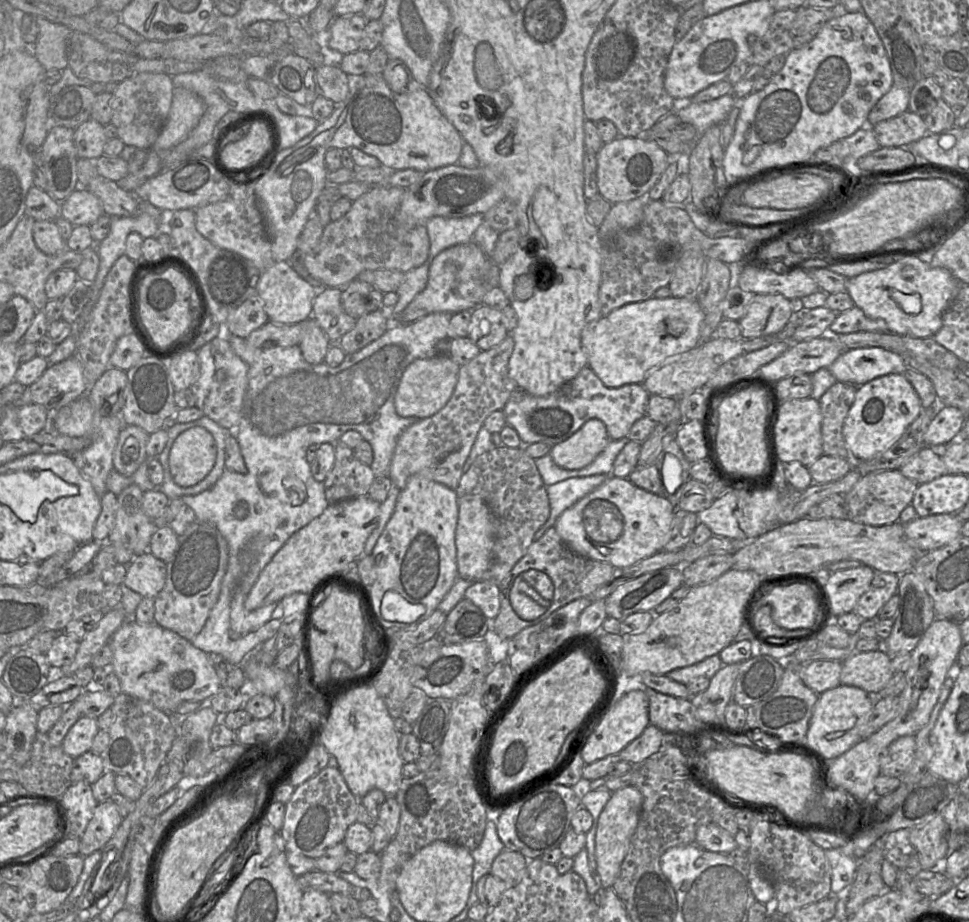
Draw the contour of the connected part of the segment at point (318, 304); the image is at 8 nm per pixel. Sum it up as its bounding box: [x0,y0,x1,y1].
[311,288,356,344]

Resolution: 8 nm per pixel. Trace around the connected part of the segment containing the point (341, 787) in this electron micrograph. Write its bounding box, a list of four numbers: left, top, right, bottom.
[279,766,359,859]

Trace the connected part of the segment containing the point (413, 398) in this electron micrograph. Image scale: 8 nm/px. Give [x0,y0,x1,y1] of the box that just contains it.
[394,351,460,419]

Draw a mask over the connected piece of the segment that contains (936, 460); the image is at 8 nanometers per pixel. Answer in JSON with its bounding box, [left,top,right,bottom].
[900,448,947,485]

